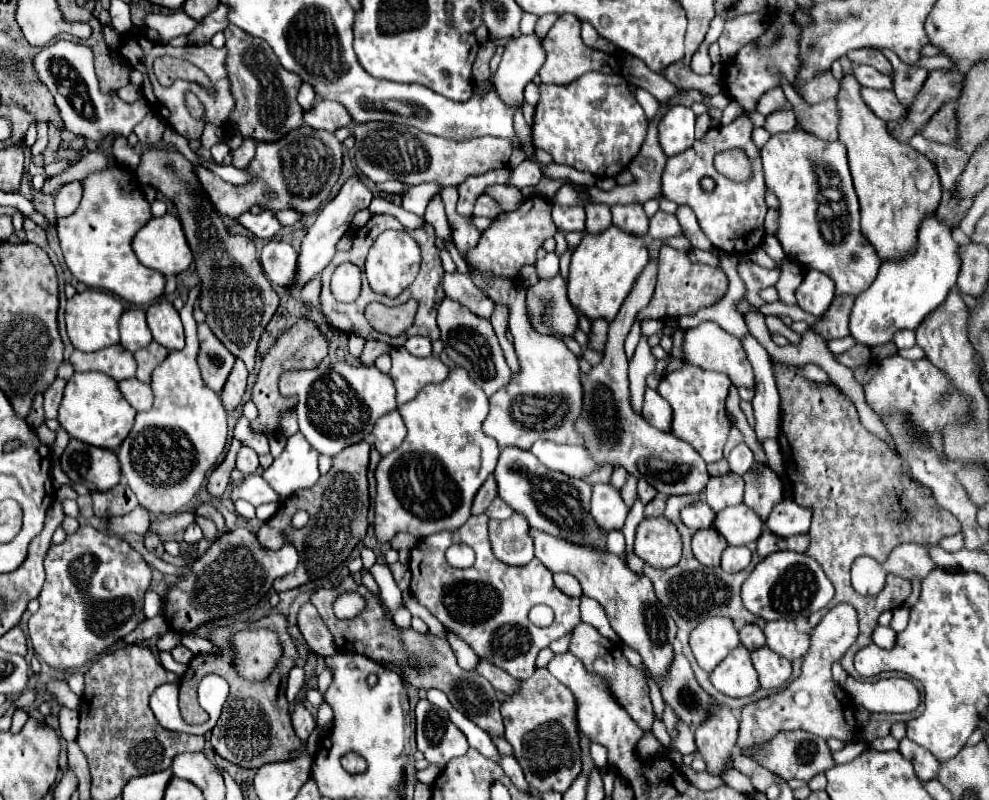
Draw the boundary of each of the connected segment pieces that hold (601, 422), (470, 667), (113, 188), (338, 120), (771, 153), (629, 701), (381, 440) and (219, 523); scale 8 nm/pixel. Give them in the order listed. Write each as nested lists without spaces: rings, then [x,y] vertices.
[[[654,257],[642,269],[642,273],[632,285],[630,295],[622,303],[618,317],[610,323],[604,359],[600,365],[592,367],[592,371],[584,377],[582,383],[584,411],[578,421],[578,433],[582,433],[584,445],[590,451],[590,455],[594,455],[596,463],[612,463],[614,467],[622,465],[636,479],[640,477],[646,479],[656,491],[670,497],[670,495],[700,493],[706,487],[710,475],[706,471],[704,459],[700,457],[700,453],[696,453],[696,449],[690,443],[670,433],[654,429],[642,419],[642,415],[636,415],[628,403],[628,357],[624,353],[624,341],[640,309],[644,309],[652,299],[656,273],[658,273],[658,259]]]
[[[448,631],[448,643],[450,643],[450,647],[452,647],[452,651],[454,651],[456,659],[458,659],[458,665],[462,669],[466,669],[466,671],[476,671],[478,657],[474,655],[474,651],[462,639],[454,637],[450,631]]]
[[[114,165],[108,171],[92,173],[84,178],[84,197],[80,207],[70,217],[56,219],[56,233],[64,253],[64,261],[72,275],[94,289],[106,289],[114,295],[136,303],[148,305],[164,291],[166,279],[152,269],[146,269],[132,251],[132,237],[150,219],[150,205],[138,193],[136,175]]]
[[[320,101],[316,107],[304,112],[304,123],[312,129],[334,133],[338,127],[352,127],[354,121],[346,107],[336,101]]]
[[[790,131],[782,135],[772,135],[770,141],[762,147],[762,165],[766,187],[780,201],[780,229],[776,233],[784,253],[790,259],[800,261],[806,269],[816,269],[826,273],[836,283],[836,295],[860,295],[876,279],[880,257],[876,249],[866,243],[866,237],[860,229],[860,205],[852,185],[846,149],[840,141],[826,143],[810,137],[802,131]]]
[[[580,623],[576,625],[576,629],[572,631],[572,638],[569,645],[569,651],[580,658],[586,669],[594,671],[594,673],[602,673],[608,679],[610,689],[614,691],[614,697],[618,697],[618,701],[626,707],[626,711],[634,717],[634,721],[640,725],[640,729],[650,731],[652,723],[654,723],[654,713],[652,713],[652,703],[650,703],[650,689],[648,689],[648,679],[644,675],[642,669],[634,667],[632,663],[628,663],[628,659],[622,655],[620,645],[608,641],[606,637],[602,637],[592,625],[588,623]]]
[[[398,411],[386,413],[384,417],[380,417],[374,425],[374,437],[376,443],[374,447],[378,449],[380,455],[388,455],[392,453],[406,437],[406,425],[402,421],[402,415]]]
[[[202,503],[202,505],[196,507],[196,513],[198,513],[198,515],[204,515],[204,517],[210,517],[210,519],[216,523],[216,527],[218,527],[218,535],[226,533],[226,529],[224,529],[224,517],[222,517],[222,513],[220,513],[214,505]]]

